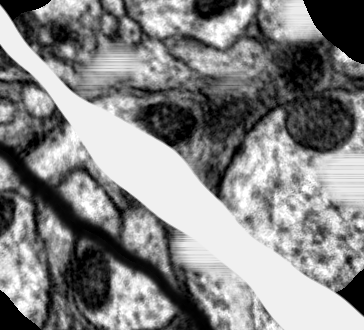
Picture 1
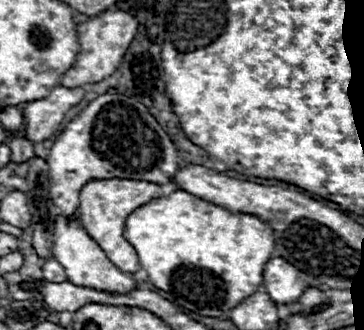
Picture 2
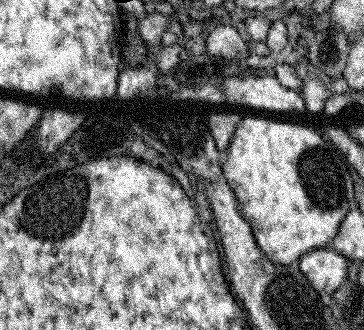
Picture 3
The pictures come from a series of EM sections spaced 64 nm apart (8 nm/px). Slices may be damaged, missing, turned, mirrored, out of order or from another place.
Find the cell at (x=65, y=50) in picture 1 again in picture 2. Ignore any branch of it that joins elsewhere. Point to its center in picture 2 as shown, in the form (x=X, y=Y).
(x=2, y=156)

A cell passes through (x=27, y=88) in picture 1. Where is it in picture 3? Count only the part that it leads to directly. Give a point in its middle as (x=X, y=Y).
(x=226, y=42)

